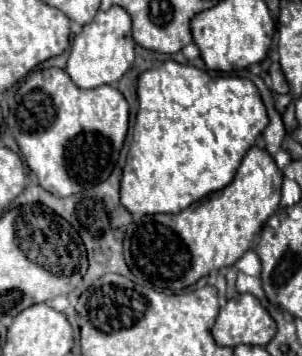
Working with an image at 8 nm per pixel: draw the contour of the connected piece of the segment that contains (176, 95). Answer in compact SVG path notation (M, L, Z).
M163 62L139 76L139 112L133 128L133 144L121 178L121 204L131 214L177 214L211 192L225 188L243 156L255 146L257 136L269 124L257 86L247 78L213 76L191 64Z

